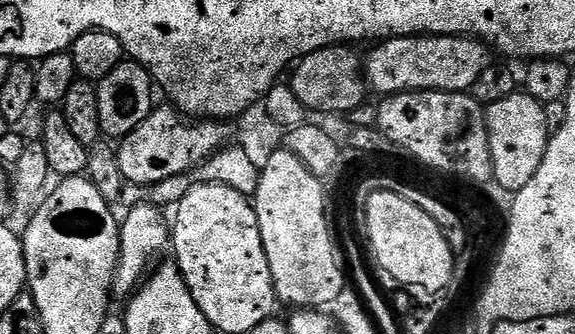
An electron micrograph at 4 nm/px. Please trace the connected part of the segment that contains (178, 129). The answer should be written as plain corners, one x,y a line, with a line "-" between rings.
166,108
152,109
141,127
118,142
119,154
115,161
119,164
119,173
126,184
152,185
182,173
191,173
232,140
231,129
227,126
230,124
215,119
185,119
178,109

